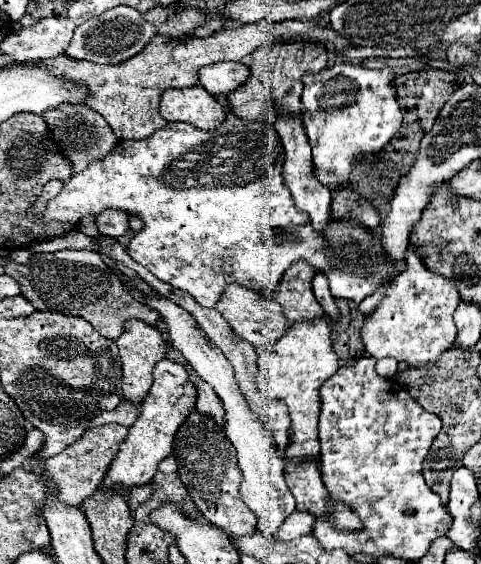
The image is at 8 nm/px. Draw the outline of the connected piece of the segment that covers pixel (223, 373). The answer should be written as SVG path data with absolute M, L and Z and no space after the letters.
M146 295L146 303L156 309L168 323L168 339L170 343L180 349L180 353L190 361L190 365L194 367L194 371L212 385L212 389L218 393L218 397L224 403L224 429L228 439L232 441L232 445L238 451L238 467L242 469L242 485L240 485L240 495L242 501L252 509L252 513L258 519L258 531L264 537L274 537L278 533L278 527L282 525L282 521L296 509L296 501L288 489L288 485L284 483L284 459L278 457L278 449L274 443L274 437L264 429L260 417L256 417L248 403L244 401L244 395L238 387L238 381L234 377L234 369L230 365L230 361L220 353L220 349L216 349L216 345L212 345L212 341L208 341L208 337L202 333L202 329L196 327L194 317L190 317L184 309L180 309L180 305L164 299L164 297L154 297L154 295Z

